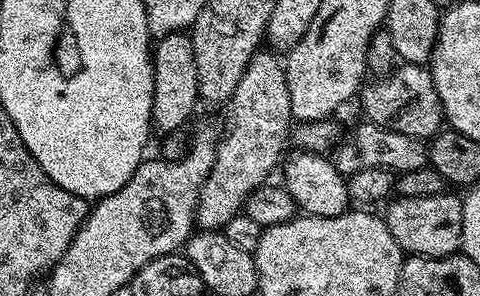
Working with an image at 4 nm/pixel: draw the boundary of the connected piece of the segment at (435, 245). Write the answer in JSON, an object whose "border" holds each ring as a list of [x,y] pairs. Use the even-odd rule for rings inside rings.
{"border":[[[452,192],[425,198],[401,198],[389,201],[388,214],[383,215],[384,223],[390,228],[390,236],[408,256],[422,258],[445,258],[460,250],[462,240],[463,201]],[[392,202],[392,203],[391,203]]]}

